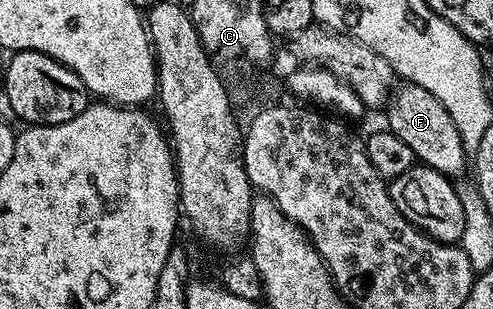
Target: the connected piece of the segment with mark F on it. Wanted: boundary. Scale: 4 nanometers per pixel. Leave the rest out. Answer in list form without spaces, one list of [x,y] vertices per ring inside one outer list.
[[[405,83],[398,86],[392,92],[387,104],[388,111],[388,130],[393,131],[395,137],[399,137],[399,141],[403,141],[403,145],[407,145],[407,149],[411,149],[414,160],[420,161],[424,166],[434,167],[441,175],[448,175],[450,177],[457,177],[457,174],[464,169],[467,156],[459,137],[459,131],[455,129],[455,121],[451,121],[451,113],[447,113],[447,109],[442,103],[435,97],[431,97],[431,93],[427,93],[427,89],[423,89],[414,83]]]

